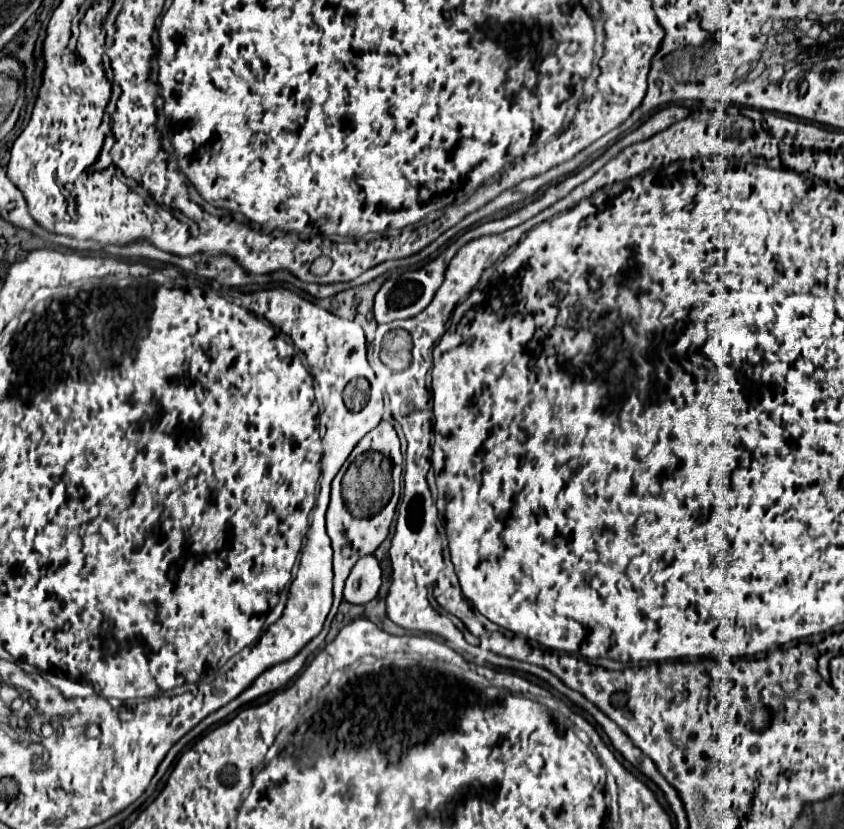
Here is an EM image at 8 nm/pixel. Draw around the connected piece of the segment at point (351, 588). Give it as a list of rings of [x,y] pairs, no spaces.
[[[374,555],[362,557],[354,565],[350,577],[346,579],[344,599],[348,603],[364,605],[364,603],[372,601],[378,595],[380,585],[382,585],[382,567],[380,567],[380,561]]]

